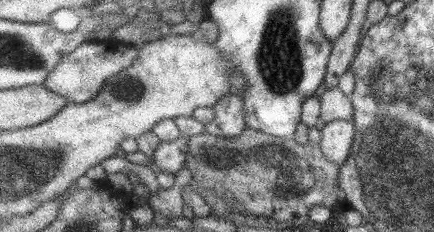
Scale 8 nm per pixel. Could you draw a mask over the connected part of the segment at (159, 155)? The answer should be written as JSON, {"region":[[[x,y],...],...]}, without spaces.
{"region":[[[180,134],[171,142],[160,142],[149,156],[147,167],[153,169],[156,173],[176,173],[185,162],[187,152],[189,152],[189,137]]]}

